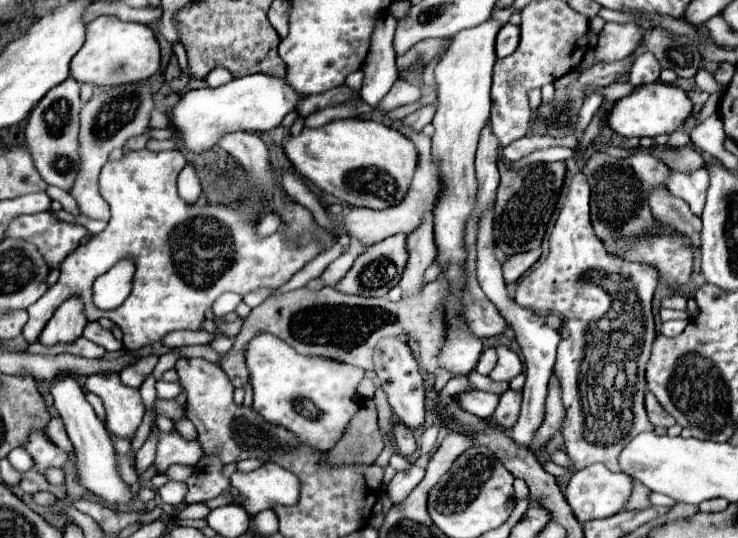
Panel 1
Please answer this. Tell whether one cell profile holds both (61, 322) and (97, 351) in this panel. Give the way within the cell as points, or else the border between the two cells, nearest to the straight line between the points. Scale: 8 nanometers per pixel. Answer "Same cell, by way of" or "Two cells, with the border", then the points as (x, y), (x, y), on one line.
Two cells, with the border (38, 342), (45, 346), (55, 344), (71, 344), (72, 341), (78, 340), (81, 336), (83, 336)

